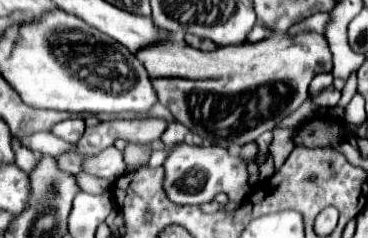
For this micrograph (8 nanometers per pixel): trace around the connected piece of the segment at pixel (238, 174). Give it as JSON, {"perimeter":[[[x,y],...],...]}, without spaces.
{"perimeter":[[[178,143],[168,149],[168,155],[162,163],[164,167],[164,193],[176,205],[202,205],[212,201],[216,193],[226,193],[230,201],[242,203],[250,195],[248,187],[248,165],[240,157],[228,153],[224,147],[196,147]]]}

